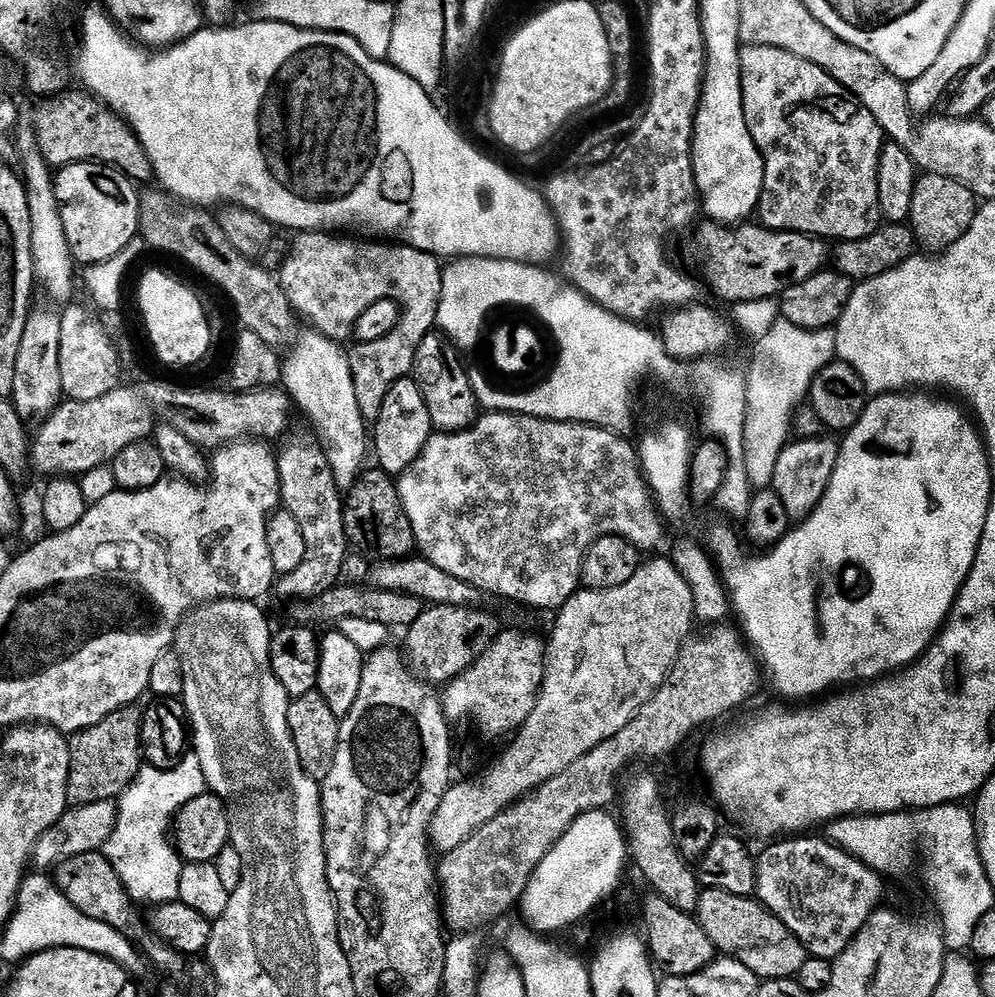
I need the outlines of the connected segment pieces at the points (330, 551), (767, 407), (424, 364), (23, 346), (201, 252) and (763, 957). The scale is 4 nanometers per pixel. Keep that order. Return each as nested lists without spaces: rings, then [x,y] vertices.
[[[319,443],[290,445],[284,453],[279,453],[276,465],[280,470],[280,499],[283,507],[298,520],[308,547],[302,564],[292,573],[281,575],[279,581],[292,584],[293,601],[306,600],[336,586],[341,579],[340,571],[344,568],[344,559],[350,549],[344,529],[345,501]]]
[[[779,317],[766,336],[753,343],[746,388],[744,461],[753,489],[767,489],[778,466],[778,454],[791,441],[797,402],[811,393],[818,370],[837,357],[837,334],[833,327],[810,329]]]
[[[435,335],[429,340],[420,340],[416,351],[414,379],[426,398],[426,410],[430,410],[433,429],[441,432],[461,432],[478,419],[476,389],[472,387],[472,377],[460,349],[443,335]]]
[[[40,308],[29,311],[28,321],[22,330],[22,342],[18,346],[18,362],[14,370],[14,386],[11,402],[25,422],[43,422],[52,411],[65,399],[62,386],[62,369],[58,366],[58,350],[62,350],[62,322],[60,312],[52,308]]]
[[[162,190],[146,192],[140,203],[140,236],[149,249],[178,256],[212,284],[226,292],[230,303],[236,307],[236,316],[243,327],[256,331],[269,346],[287,349],[297,343],[302,328],[296,325],[298,313],[288,301],[284,288],[275,275],[259,268],[255,259],[239,253],[228,241],[224,230],[212,212],[197,205],[186,204]]]
[[[705,887],[694,905],[694,915],[710,938],[713,949],[736,957],[761,981],[795,977],[809,958],[808,949],[798,937],[759,899],[751,896],[739,896],[726,890]]]

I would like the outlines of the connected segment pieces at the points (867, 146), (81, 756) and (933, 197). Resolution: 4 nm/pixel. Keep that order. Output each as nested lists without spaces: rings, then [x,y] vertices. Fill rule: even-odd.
[[[744,44],[740,50],[740,73],[748,133],[764,157],[759,223],[773,232],[804,232],[821,238],[833,236],[836,242],[861,240],[877,231],[882,224],[877,207],[879,158],[886,143],[886,133],[874,114],[870,114],[867,106],[826,70],[781,48]]]
[[[136,706],[119,708],[102,722],[71,733],[68,798],[73,805],[116,800],[130,787],[146,760],[143,718],[143,711]]]
[[[937,172],[921,175],[916,181],[913,194],[910,227],[916,234],[916,243],[921,249],[936,254],[950,247],[974,222],[978,211],[978,197],[960,180]]]

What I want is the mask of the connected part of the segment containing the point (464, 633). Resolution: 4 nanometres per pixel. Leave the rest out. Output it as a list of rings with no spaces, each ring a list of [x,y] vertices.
[[[448,604],[429,605],[406,630],[404,654],[409,667],[425,683],[442,686],[467,672],[501,631],[501,619],[488,613],[487,609]]]

